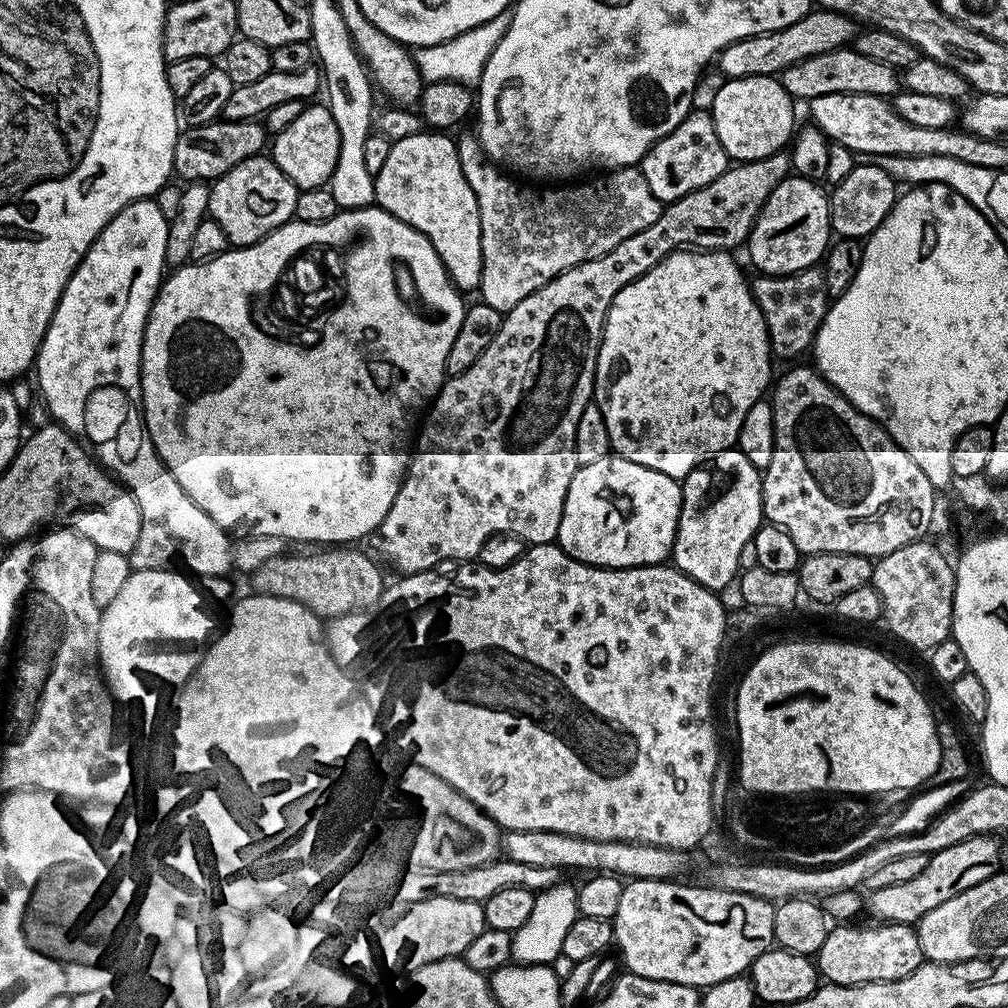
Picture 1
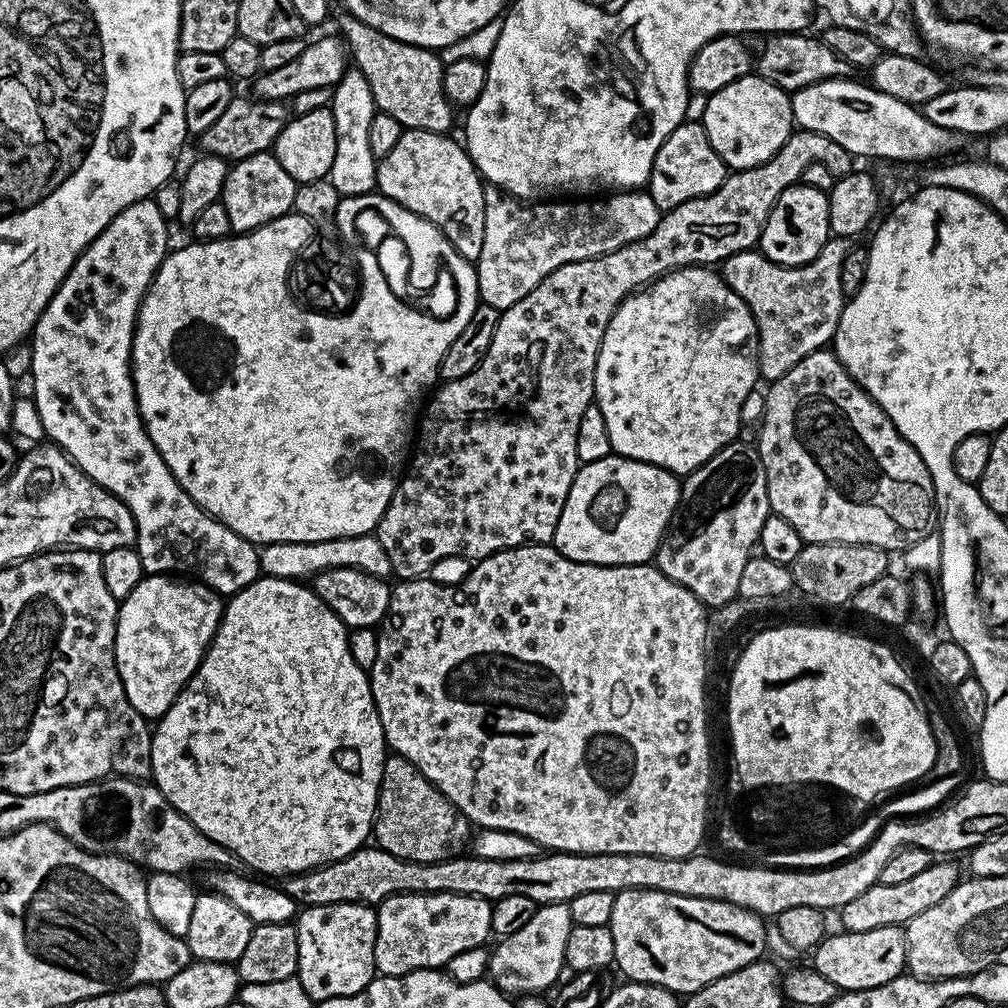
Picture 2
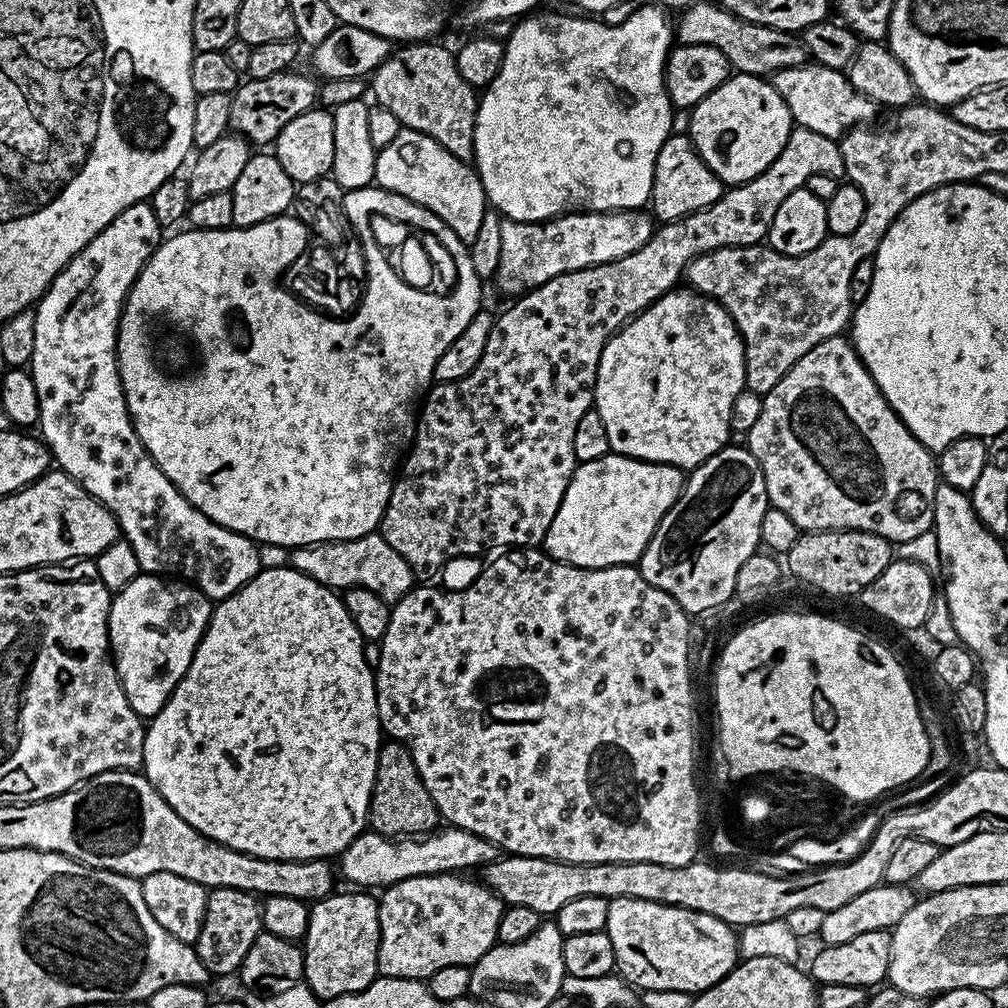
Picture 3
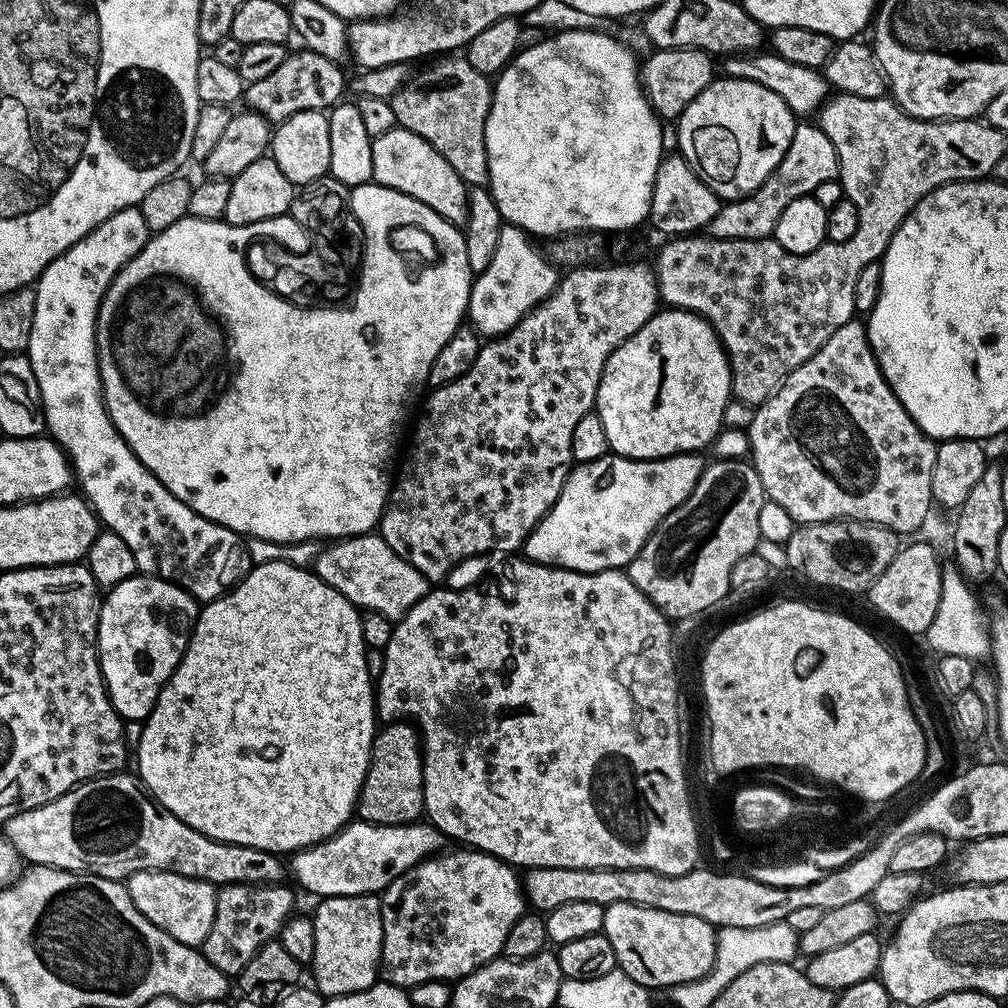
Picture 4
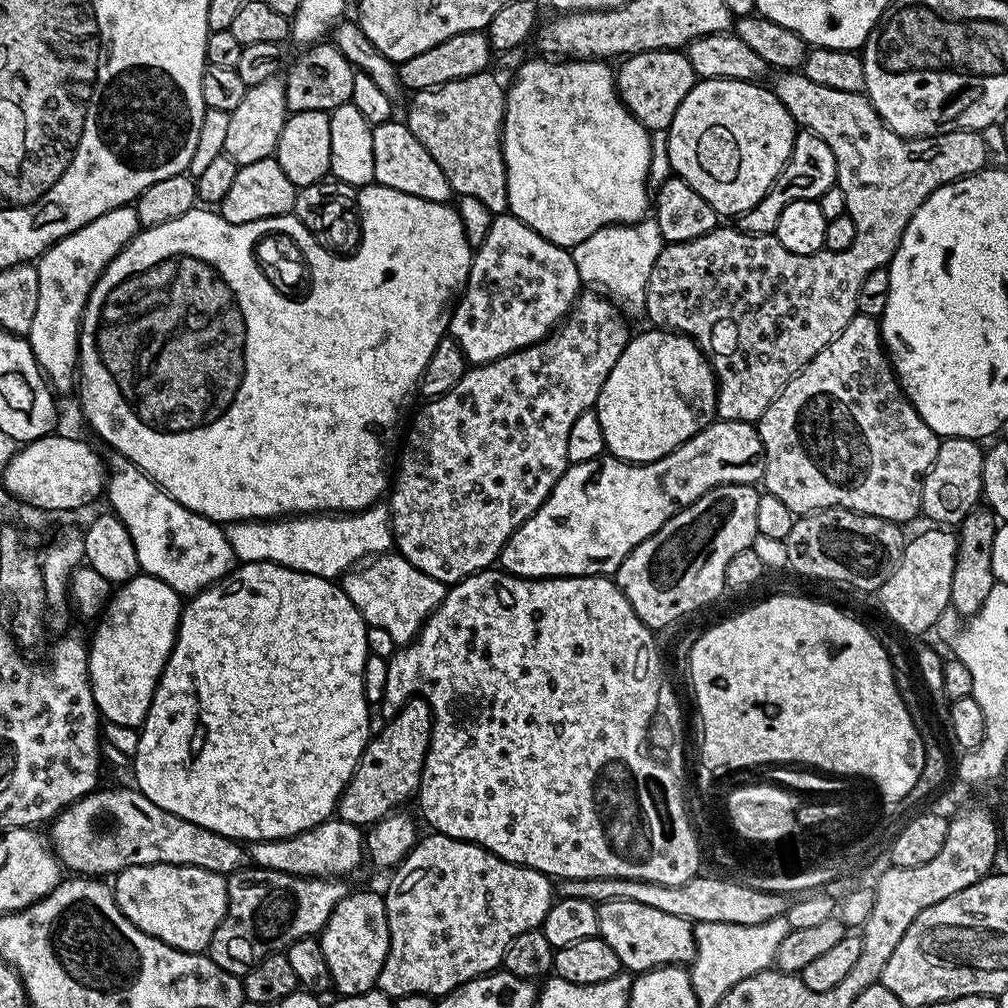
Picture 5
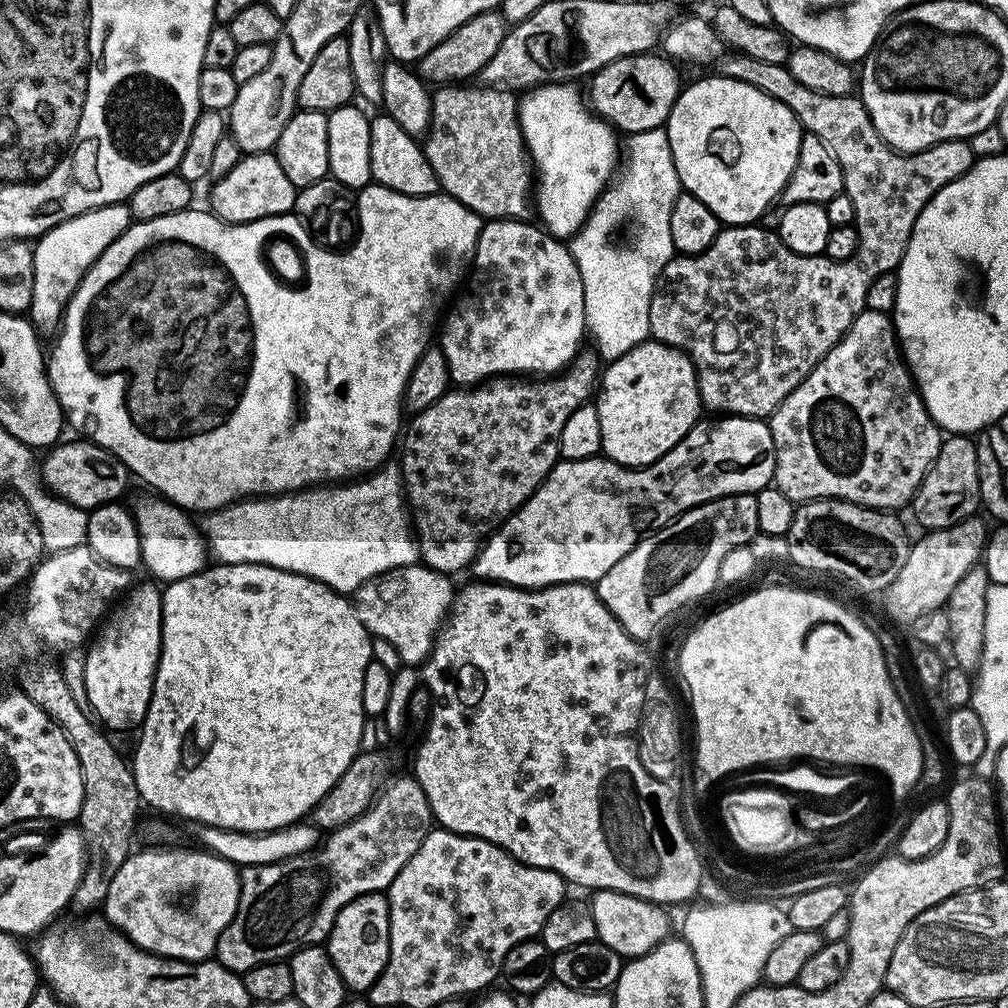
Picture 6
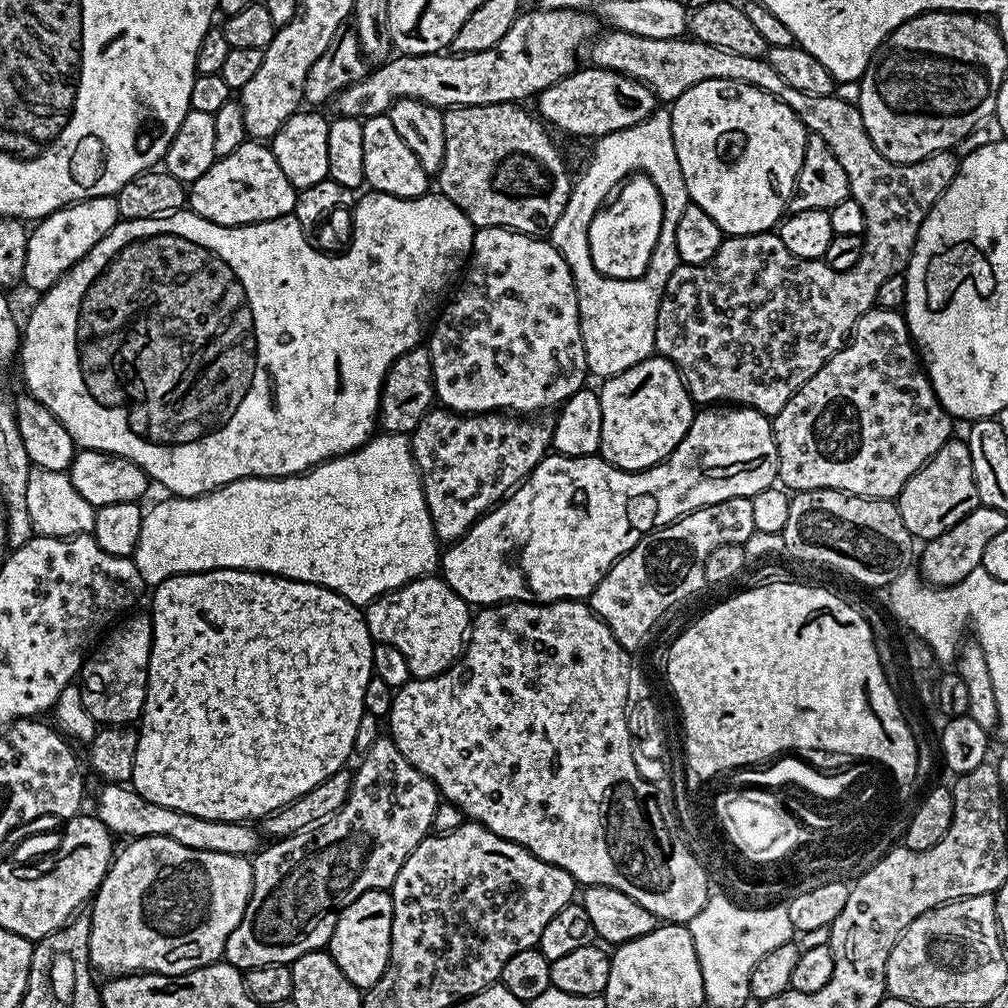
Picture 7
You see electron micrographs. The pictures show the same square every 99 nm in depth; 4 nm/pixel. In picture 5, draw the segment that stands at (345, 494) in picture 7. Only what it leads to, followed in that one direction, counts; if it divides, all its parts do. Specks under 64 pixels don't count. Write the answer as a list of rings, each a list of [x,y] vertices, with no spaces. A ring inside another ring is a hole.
[[[377,502],[359,514],[296,514],[275,520],[241,520],[227,525],[226,531],[237,561],[253,564],[265,560],[335,581],[365,558],[375,558],[393,547],[392,513],[382,505]]]

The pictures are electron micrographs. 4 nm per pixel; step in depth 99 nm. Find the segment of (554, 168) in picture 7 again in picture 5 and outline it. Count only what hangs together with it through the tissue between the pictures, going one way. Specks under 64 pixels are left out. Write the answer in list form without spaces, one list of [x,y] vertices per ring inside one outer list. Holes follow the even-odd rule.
[[[491,71],[479,72],[470,78],[458,78],[458,82],[442,82],[442,86],[411,93],[407,101],[406,123],[410,134],[414,134],[414,138],[418,138],[422,146],[426,146],[426,150],[430,150],[434,162],[438,162],[442,174],[446,174],[446,182],[450,182],[457,197],[469,196],[470,199],[477,200],[488,214],[504,214],[508,212],[508,195],[504,153],[500,151],[500,132],[504,129],[506,88],[492,75]]]

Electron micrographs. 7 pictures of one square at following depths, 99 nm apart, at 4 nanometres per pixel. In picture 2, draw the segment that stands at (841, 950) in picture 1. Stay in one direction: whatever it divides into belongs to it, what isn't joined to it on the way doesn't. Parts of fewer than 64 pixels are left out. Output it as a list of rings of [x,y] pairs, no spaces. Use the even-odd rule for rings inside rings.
[[[899,924],[894,926],[878,926],[878,930],[862,930],[861,932],[845,932],[836,930],[836,933],[825,935],[824,941],[820,943],[811,953],[811,967],[815,968],[822,978],[830,978],[837,990],[846,992],[857,992],[858,990],[870,990],[874,986],[882,986],[894,978],[898,978],[908,963],[908,943],[904,937],[905,929]]]

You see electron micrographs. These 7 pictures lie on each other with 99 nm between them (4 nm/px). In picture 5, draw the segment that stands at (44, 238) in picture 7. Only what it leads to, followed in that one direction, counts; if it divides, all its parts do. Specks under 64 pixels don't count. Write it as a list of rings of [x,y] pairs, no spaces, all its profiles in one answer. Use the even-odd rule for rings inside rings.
[[[135,207],[115,208],[94,222],[86,222],[74,234],[66,234],[54,246],[39,257],[38,311],[34,314],[34,326],[30,326],[27,342],[34,350],[40,371],[57,393],[73,391],[77,383],[80,359],[80,319],[93,286],[98,278],[114,262],[114,258],[141,231]]]

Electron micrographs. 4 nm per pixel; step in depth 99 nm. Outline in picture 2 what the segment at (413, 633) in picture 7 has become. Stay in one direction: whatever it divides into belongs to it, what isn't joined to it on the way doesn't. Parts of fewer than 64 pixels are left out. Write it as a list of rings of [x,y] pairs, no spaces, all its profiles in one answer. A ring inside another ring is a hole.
[[[374,534],[367,536],[343,536],[322,542],[274,542],[259,549],[260,570],[263,575],[283,580],[311,581],[313,576],[331,568],[353,568],[371,576],[388,578],[393,575],[390,554]]]

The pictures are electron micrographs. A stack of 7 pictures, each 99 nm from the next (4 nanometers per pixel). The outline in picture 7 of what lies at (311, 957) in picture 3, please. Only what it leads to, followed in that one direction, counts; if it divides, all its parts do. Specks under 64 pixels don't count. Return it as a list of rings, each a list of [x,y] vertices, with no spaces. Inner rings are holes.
[[[375,888],[358,894],[338,918],[334,934],[328,939],[326,950],[338,962],[338,970],[354,982],[354,986],[367,990],[382,978],[390,958],[390,934],[392,933],[392,894],[391,891]]]

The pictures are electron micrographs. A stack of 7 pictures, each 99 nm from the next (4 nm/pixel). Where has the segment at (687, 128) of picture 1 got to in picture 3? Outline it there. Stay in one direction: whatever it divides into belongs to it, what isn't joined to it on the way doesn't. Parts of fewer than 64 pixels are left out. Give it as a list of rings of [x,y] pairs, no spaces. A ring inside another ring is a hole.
[[[684,134],[669,135],[662,150],[658,150],[654,166],[650,197],[651,215],[660,222],[680,220],[683,216],[689,216],[718,202],[718,198],[725,191],[726,185],[714,175],[710,166],[706,166],[706,162],[702,162],[691,139]]]

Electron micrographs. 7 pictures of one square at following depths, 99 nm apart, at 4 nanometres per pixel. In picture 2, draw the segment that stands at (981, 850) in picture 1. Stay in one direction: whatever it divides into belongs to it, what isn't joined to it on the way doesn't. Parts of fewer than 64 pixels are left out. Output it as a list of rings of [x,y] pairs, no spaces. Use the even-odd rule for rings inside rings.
[[[934,862],[922,870],[922,874],[917,874],[915,878],[909,878],[907,882],[897,882],[894,886],[885,884],[875,884],[870,886],[870,890],[858,894],[851,902],[846,902],[846,906],[838,909],[840,916],[839,927],[845,932],[861,932],[862,930],[878,930],[878,926],[894,926],[899,924],[906,926],[922,910],[930,910],[930,906],[938,906],[950,890],[954,890],[962,873],[948,862]]]

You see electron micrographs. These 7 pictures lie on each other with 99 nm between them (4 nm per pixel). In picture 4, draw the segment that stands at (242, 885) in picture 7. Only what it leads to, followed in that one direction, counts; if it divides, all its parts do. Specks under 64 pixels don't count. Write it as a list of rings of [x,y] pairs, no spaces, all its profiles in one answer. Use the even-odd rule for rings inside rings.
[[[135,872],[126,883],[134,906],[138,906],[138,910],[158,926],[158,930],[166,930],[170,938],[192,948],[203,945],[214,922],[217,889],[213,885],[177,872]]]

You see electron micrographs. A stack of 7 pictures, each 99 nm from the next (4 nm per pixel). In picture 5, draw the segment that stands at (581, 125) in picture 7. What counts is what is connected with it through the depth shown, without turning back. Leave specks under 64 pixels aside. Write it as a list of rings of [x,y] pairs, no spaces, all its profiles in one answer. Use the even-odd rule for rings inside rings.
[[[680,50],[636,52],[621,64],[624,65],[614,72],[616,92],[628,107],[628,113],[652,132],[667,130],[674,114],[678,114],[678,106],[682,106],[682,98],[686,98],[686,94],[690,94],[692,87],[698,83],[696,71],[694,66],[690,66],[687,55]]]

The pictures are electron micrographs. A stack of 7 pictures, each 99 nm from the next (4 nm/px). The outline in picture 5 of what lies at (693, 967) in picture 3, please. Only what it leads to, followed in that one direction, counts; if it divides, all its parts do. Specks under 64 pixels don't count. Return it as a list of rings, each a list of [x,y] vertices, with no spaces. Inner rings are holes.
[[[611,900],[599,905],[598,926],[600,939],[608,943],[610,950],[618,954],[621,965],[632,974],[665,966],[688,966],[696,956],[696,930],[693,921],[674,918],[674,914],[662,914],[662,910],[641,906],[639,902]]]

